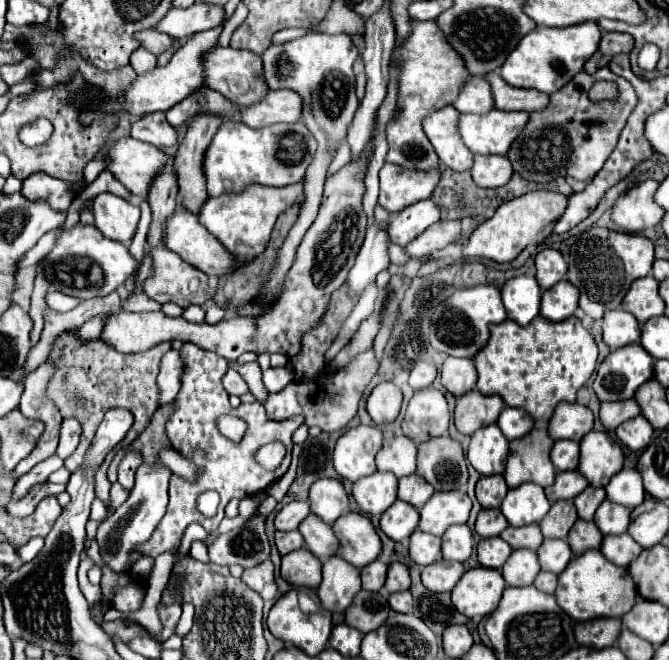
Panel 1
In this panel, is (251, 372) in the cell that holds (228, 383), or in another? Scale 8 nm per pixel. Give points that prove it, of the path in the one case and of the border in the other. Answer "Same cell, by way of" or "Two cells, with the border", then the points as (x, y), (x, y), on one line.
Two cells, with the border (230, 368), (237, 370), (241, 374), (241, 377), (243, 377), (243, 379), (245, 379), (245, 381), (247, 382), (250, 392)

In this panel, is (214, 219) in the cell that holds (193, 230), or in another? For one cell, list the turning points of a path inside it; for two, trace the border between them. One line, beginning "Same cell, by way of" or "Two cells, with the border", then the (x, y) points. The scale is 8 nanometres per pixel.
Two cells, with the border (197, 214), (199, 223), (209, 233), (212, 233), (234, 257), (234, 270)

